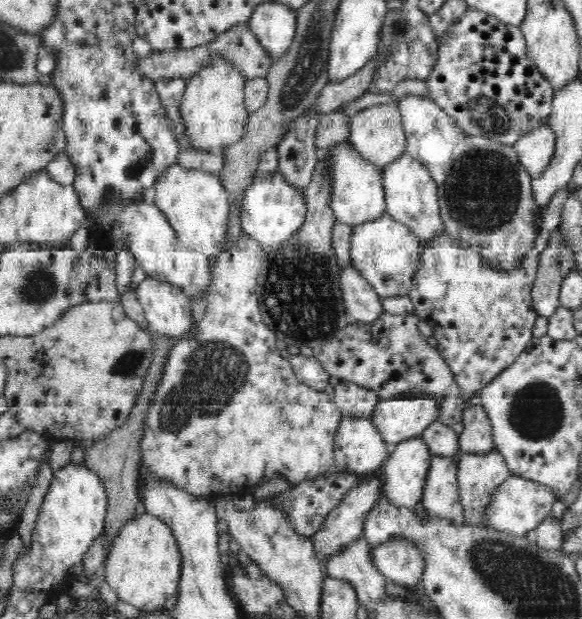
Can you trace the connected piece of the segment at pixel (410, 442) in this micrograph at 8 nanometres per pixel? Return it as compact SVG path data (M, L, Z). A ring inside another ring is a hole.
M421 435L396 444L383 466L383 494L395 508L413 510L424 499L425 482L431 465L432 455Z

